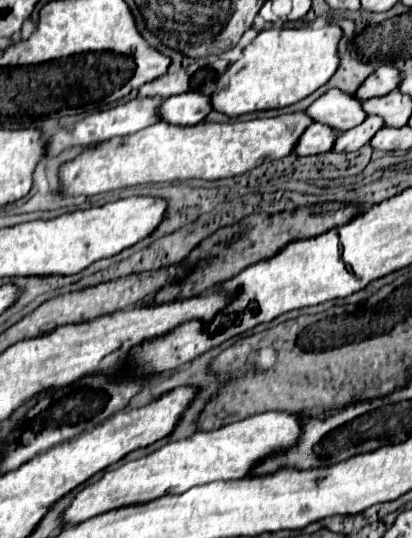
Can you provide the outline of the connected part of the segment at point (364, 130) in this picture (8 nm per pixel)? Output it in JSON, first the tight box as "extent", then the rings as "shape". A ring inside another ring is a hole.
{"extent":[334,115,384,153],"shape":[[[370,115],[362,125],[350,129],[350,131],[344,131],[340,133],[336,145],[334,145],[334,151],[338,153],[348,153],[348,151],[358,151],[360,147],[368,145],[370,139],[376,135],[378,129],[384,127],[384,121],[382,117],[376,117],[376,115]]]}

